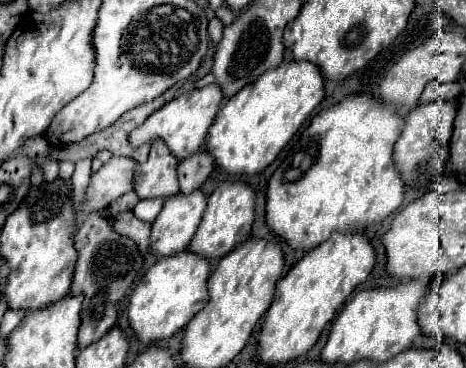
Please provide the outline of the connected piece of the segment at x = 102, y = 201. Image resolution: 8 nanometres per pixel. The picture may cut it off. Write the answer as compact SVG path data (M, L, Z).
M111 157L109 163L105 163L95 175L91 175L85 201L77 205L75 209L79 215L93 213L107 209L111 201L131 191L131 179L133 179L135 159L131 157Z

